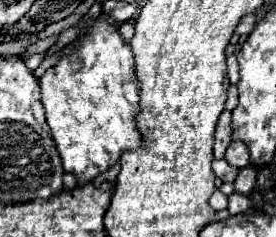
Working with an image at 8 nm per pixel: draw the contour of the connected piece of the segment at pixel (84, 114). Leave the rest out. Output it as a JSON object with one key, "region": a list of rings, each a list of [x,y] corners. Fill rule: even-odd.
{"region":[[[98,19],[84,31],[82,37],[76,39],[76,43],[78,47],[70,55],[62,57],[40,77],[40,89],[46,109],[46,121],[60,153],[64,173],[72,173],[78,185],[82,185],[116,165],[122,153],[138,151],[144,145],[144,137],[136,125],[140,111],[140,93],[134,75],[134,59],[130,45],[122,41],[116,25],[106,19]]]}

